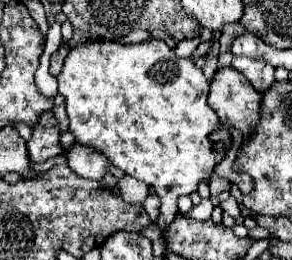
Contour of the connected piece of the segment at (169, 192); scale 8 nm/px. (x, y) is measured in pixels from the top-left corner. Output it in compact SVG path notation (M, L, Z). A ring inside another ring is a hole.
M162 39L128 45L116 41L88 41L70 49L56 79L58 93L66 99L70 133L80 145L102 151L124 173L146 181L156 189L162 199L158 227L164 231L178 215L178 197L196 191L198 181L208 177L222 161L222 153L210 151L208 135L220 127L220 121L208 105L208 81L204 79L202 69L188 59L180 59Z

